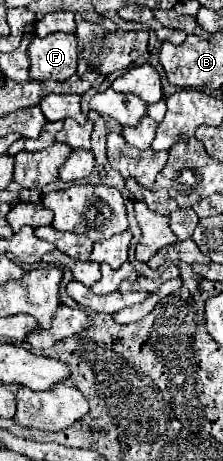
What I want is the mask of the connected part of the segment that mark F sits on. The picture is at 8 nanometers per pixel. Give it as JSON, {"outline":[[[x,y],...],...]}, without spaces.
{"outline":[[[75,35],[33,37],[29,45],[31,77],[37,81],[65,81],[77,71],[77,39]]]}

